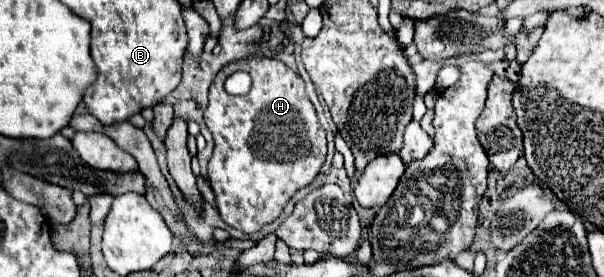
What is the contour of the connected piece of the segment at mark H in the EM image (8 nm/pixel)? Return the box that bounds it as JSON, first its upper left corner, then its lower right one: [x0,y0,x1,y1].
[204,55,326,233]

